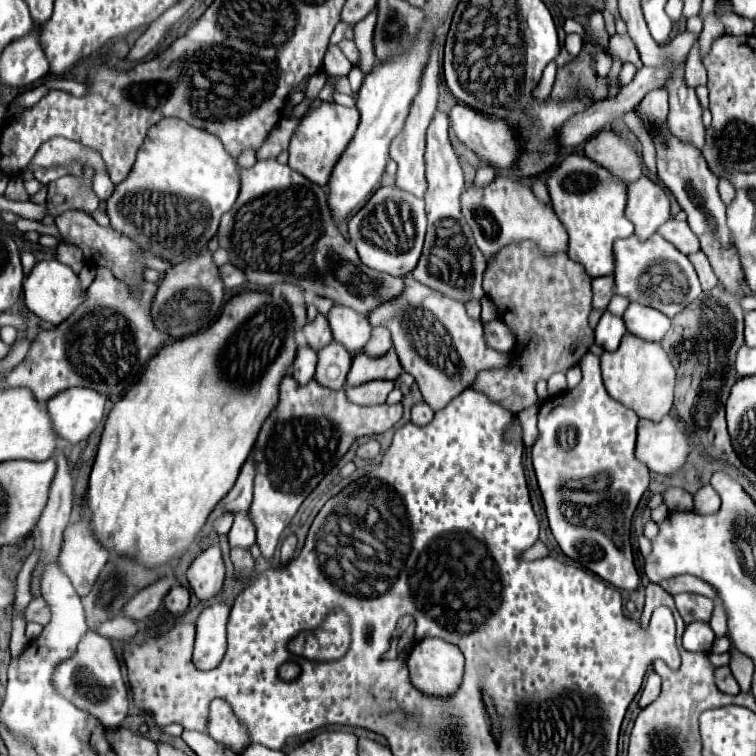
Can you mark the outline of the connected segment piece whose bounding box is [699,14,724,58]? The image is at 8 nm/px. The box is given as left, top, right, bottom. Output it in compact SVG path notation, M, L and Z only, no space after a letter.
M710 14L703 20L703 30L700 33L700 54L701 57L705 57L711 44L724 34L724 26L718 20L716 14Z

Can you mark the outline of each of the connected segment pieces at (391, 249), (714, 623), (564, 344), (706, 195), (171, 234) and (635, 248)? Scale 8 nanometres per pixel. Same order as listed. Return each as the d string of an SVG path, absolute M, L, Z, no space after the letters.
M381 186L347 224L349 240L355 240L357 254L365 266L393 276L405 276L417 266L427 226L425 202L421 198L413 198L413 194L397 186Z
M719 598L715 600L715 610L713 610L713 618L711 618L709 626L713 628L717 638L727 634L727 612L725 612L725 606L723 606L723 602Z
M533 242L505 246L493 262L487 262L483 290L497 308L497 318L515 334L515 350L509 354L505 370L485 370L477 374L473 388L513 414L540 403L535 394L537 380L549 380L555 372L567 372L579 364L593 344L593 330L587 324L591 312L591 276L567 254L545 256Z
M663 124L661 128L653 132L653 140L657 148L657 174L661 182L673 192L681 210L687 214L687 222L691 230L697 234L701 242L701 250L707 254L719 282L739 300L743 296L739 288L739 282L743 280L743 270L739 264L737 250L731 244L729 228L725 224L725 204L721 202L719 192L717 192L719 180L709 170L701 152L693 148L691 144L683 144L679 138L671 136L671 132L667 130L667 124Z
M163 118L149 128L145 144L141 144L131 172L127 174L125 182L119 182L115 192L109 196L107 214L111 218L113 230L129 236L143 252L149 252L175 266L207 248L207 242L217 234L221 216L229 210L229 206L233 206L237 194L239 166L233 158L229 158L221 140L205 130L189 126L189 122L181 118Z
M659 234L649 236L645 242L641 242L637 236L621 238L613 244L613 256L615 256L613 292L625 296L629 302L655 308L673 318L703 292L697 280L697 272L693 270L689 258Z

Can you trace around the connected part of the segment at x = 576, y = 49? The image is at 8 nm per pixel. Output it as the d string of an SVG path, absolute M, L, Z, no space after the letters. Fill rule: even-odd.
M567 34L567 36L565 36L565 48L567 48L567 52L569 52L571 56L577 56L577 54L581 52L581 48L583 48L581 36L579 36L579 34Z

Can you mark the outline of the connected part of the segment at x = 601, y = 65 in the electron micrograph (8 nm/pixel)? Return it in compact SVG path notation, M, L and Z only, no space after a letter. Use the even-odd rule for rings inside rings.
M599 50L597 56L595 56L595 68L597 68L597 74L599 74L599 76L609 76L611 66L613 66L611 58L609 58L603 50Z

